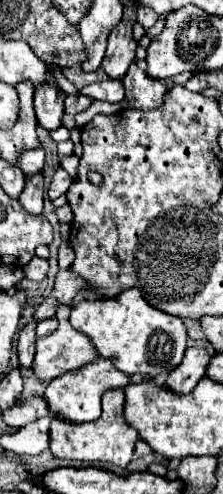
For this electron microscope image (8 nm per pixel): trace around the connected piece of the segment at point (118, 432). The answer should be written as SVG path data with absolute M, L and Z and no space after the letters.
M111 390L103 394L103 412L99 420L87 424L71 424L69 420L51 418L51 452L57 458L87 460L87 462L109 462L119 468L125 468L131 462L133 446L139 440L139 434L123 418L123 390Z

